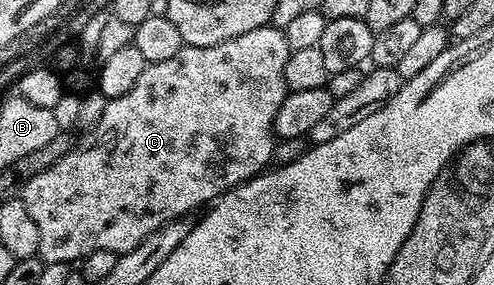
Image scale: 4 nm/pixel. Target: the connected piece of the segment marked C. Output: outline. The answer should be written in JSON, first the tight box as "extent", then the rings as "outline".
{"extent":[20,25,290,265],"outline":[[[267,25],[260,29],[252,29],[252,33],[240,33],[240,37],[232,37],[228,41],[220,41],[216,45],[204,45],[203,47],[184,45],[180,49],[180,53],[176,53],[176,57],[172,57],[169,61],[147,63],[144,73],[140,73],[136,85],[132,85],[132,89],[128,89],[128,93],[124,93],[124,97],[116,97],[105,104],[106,108],[103,109],[98,124],[82,140],[79,138],[64,158],[25,180],[27,183],[20,191],[20,198],[24,201],[24,205],[28,205],[28,213],[32,217],[32,221],[36,221],[36,229],[40,232],[40,249],[37,258],[45,264],[68,263],[74,265],[88,253],[96,253],[96,249],[112,249],[119,253],[131,251],[136,249],[136,245],[140,245],[140,241],[144,241],[144,237],[148,237],[166,223],[189,216],[189,211],[194,211],[197,207],[205,208],[207,205],[213,204],[215,200],[238,186],[239,183],[245,183],[246,180],[261,175],[271,166],[276,155],[274,118],[288,94],[284,67],[288,65],[290,52],[285,30],[281,27]]]}

